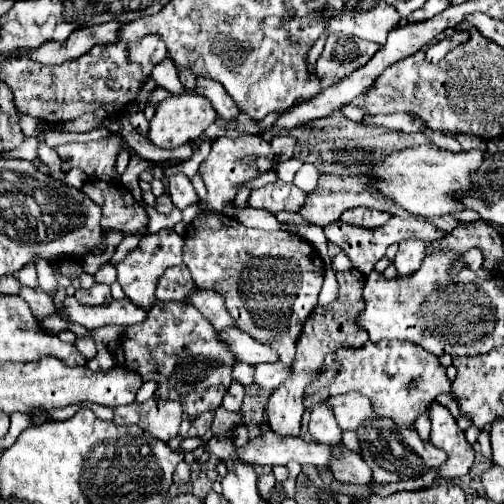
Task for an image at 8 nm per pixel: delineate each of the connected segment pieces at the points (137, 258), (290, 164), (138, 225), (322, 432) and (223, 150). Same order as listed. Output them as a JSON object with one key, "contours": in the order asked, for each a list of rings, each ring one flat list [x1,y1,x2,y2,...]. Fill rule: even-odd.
{"contours":[[[160,229,154,235,146,235,140,245,128,253,120,263,114,263,118,269,118,283,122,285,126,297,138,307,146,307,146,311,154,305,156,281,166,271,166,267,182,265,182,237,174,229]],[[290,159,290,161,282,163,282,165,278,167,278,177,280,177,282,181,292,181,292,179,294,179,294,173,300,169,300,165,302,165,302,162,296,161,296,159]],[[90,179,80,189,84,195,94,199,96,205,102,207,102,247,94,247,92,255,102,255,106,251,106,233,110,229,120,231,122,235,136,235,144,231,148,223,148,215,144,207,140,207,132,193,120,183,108,183,100,179]],[[320,403,312,409,308,429,318,443,326,443,326,445,332,445,332,447,342,443,342,429,338,427,334,413,324,403]],[[226,131,224,137,218,137,212,141,212,149,208,153,208,159,202,161,198,173,204,181,204,185,207,189,206,199,202,201,202,207,206,211,214,211,214,213,222,213,224,207,228,207,234,197,236,197,236,187,244,181,250,181,258,175,262,175,264,171,272,169,274,167,274,153,272,153,272,147,270,147,270,141,266,141,262,135,248,135,248,133,236,133,236,131],[250,153,256,153,258,159,250,165,242,165,238,163,238,159,242,159,244,155,250,155]]]}

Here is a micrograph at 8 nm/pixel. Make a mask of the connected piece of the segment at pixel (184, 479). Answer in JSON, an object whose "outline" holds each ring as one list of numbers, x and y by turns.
{"outline":[[180,463,180,465,176,467,176,473,174,473,174,483,176,483,178,487,182,487,182,485,190,483,190,465,188,465,188,463]]}

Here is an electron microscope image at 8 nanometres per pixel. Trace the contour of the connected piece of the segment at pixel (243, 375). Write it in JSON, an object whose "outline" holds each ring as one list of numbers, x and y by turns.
{"outline":[[236,363,234,365,234,379,236,381,240,381,244,387,250,387,252,385,252,381,254,381,254,367,252,365,246,365,246,363]]}

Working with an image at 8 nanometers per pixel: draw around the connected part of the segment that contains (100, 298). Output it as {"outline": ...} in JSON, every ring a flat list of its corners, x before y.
{"outline":[[94,283,90,289,76,289,74,297,86,305,104,305,112,299,110,285,106,285,106,283]]}

